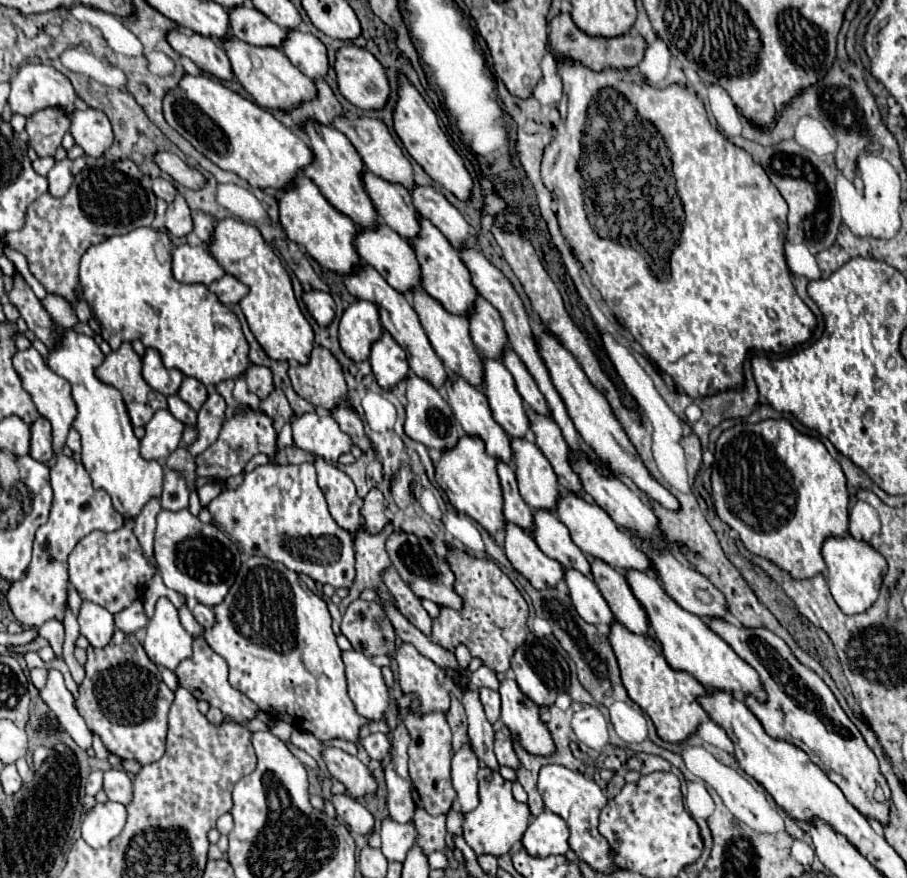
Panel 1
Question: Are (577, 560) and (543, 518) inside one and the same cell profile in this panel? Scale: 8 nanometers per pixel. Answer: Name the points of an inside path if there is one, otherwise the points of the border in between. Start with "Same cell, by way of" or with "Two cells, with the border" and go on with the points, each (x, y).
Same cell, by way of (557, 539)

